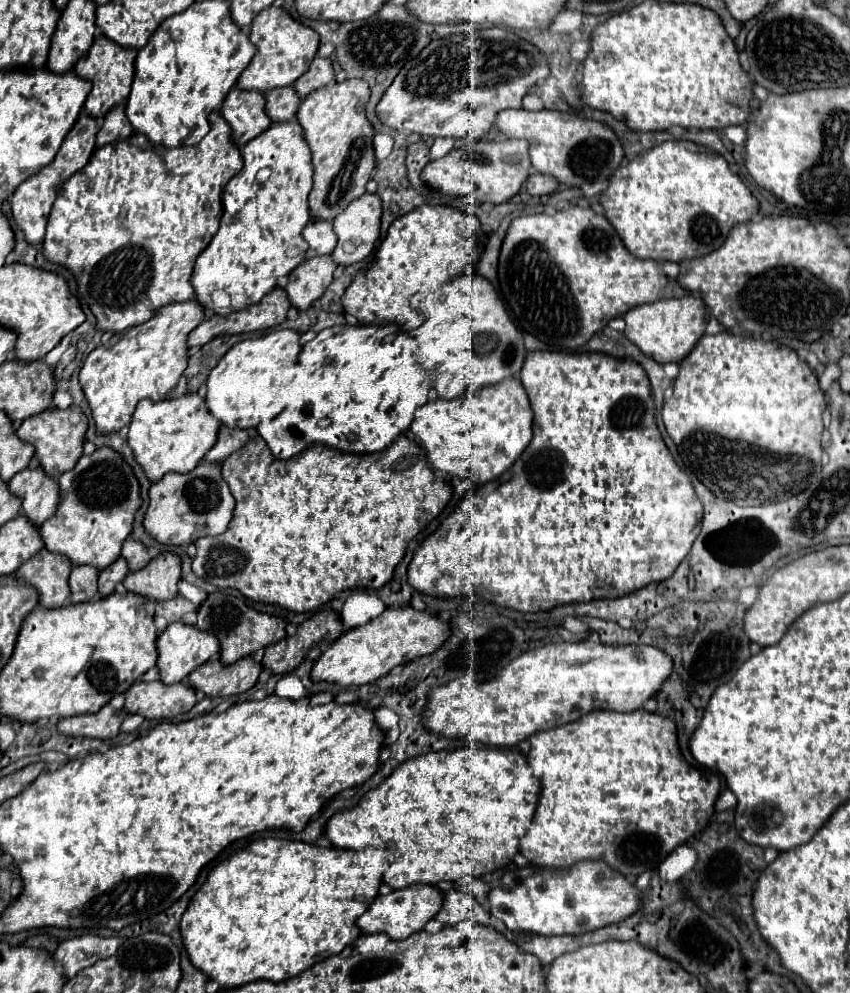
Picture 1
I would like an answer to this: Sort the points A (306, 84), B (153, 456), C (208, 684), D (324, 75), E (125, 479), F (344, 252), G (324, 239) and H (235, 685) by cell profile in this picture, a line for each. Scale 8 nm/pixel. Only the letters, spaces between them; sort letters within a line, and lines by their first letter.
A D
B
C H
E
F
G

